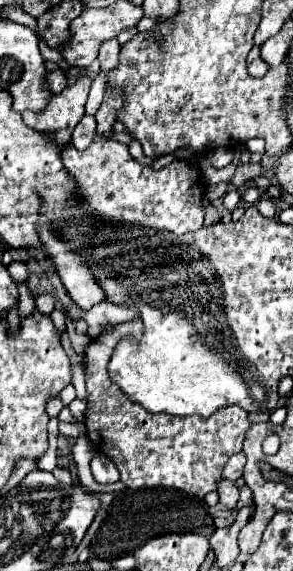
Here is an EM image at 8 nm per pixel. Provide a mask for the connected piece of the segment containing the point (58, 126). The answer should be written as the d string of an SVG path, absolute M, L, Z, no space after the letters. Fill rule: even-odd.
M80 73L72 85L50 97L44 111L24 111L24 123L36 131L52 133L60 145L66 145L76 123L84 117L84 103L90 85L92 79L86 73Z

